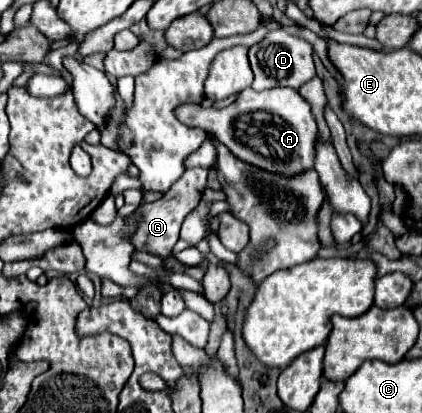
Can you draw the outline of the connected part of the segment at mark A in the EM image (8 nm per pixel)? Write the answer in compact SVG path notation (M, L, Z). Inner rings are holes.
M279 86L261 92L245 88L239 92L237 100L223 110L181 104L175 114L183 124L199 126L205 132L215 134L227 148L231 148L231 152L235 152L235 156L249 164L257 164L259 168L295 174L313 166L317 124L311 116L309 104L293 88Z

